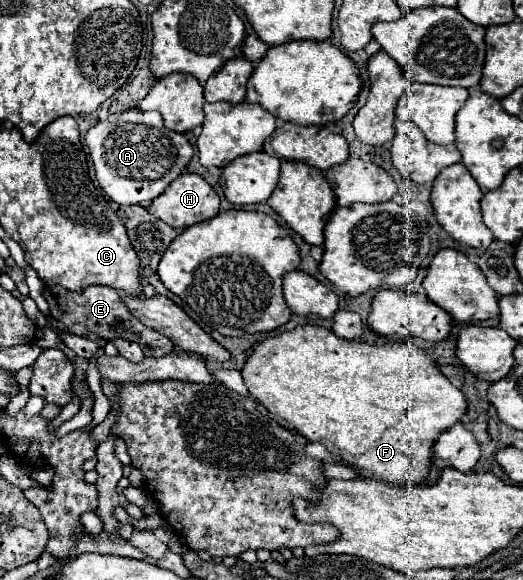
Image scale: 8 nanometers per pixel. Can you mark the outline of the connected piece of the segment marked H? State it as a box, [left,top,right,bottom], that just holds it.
[149,172,219,230]

